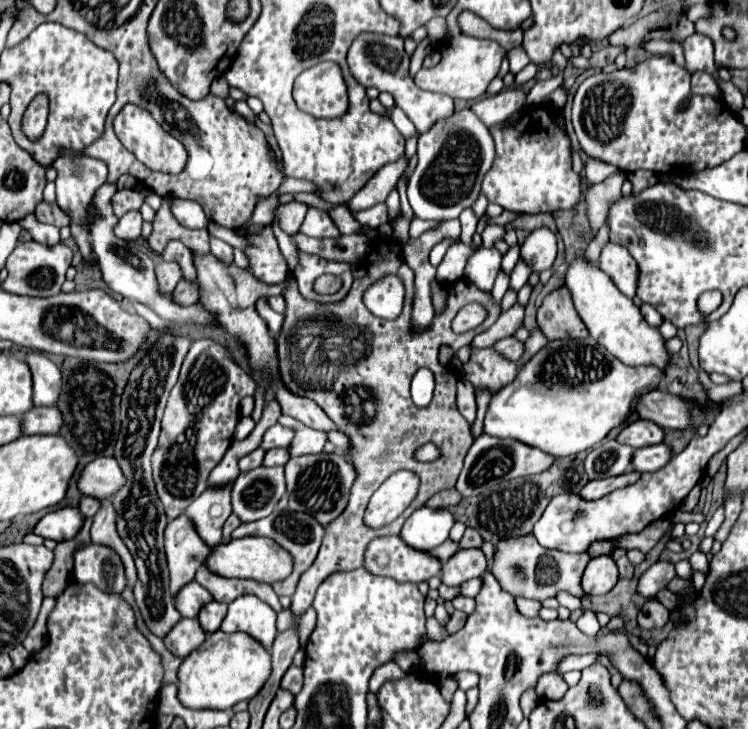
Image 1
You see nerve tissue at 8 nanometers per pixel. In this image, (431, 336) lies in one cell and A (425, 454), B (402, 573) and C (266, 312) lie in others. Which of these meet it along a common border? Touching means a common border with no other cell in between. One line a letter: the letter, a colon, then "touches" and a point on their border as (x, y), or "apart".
A: touches (422, 445)
B: touches (374, 540)
C: touches (281, 326)

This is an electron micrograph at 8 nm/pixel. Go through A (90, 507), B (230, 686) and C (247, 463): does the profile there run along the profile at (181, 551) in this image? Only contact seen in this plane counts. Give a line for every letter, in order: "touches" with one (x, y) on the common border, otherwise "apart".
A: apart
B: apart
C: apart

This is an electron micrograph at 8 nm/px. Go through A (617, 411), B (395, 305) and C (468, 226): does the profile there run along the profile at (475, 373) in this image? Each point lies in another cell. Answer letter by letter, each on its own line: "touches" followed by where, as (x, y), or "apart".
A: touches (506, 385)
B: apart
C: apart

